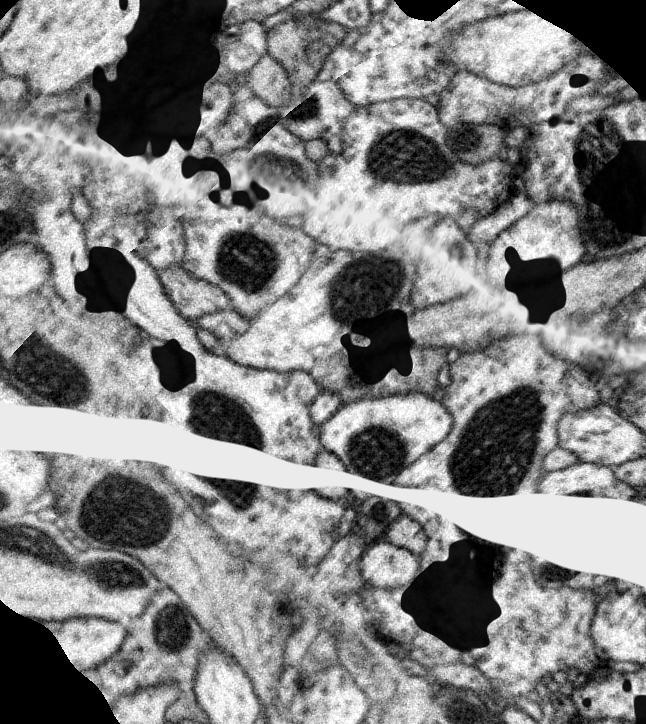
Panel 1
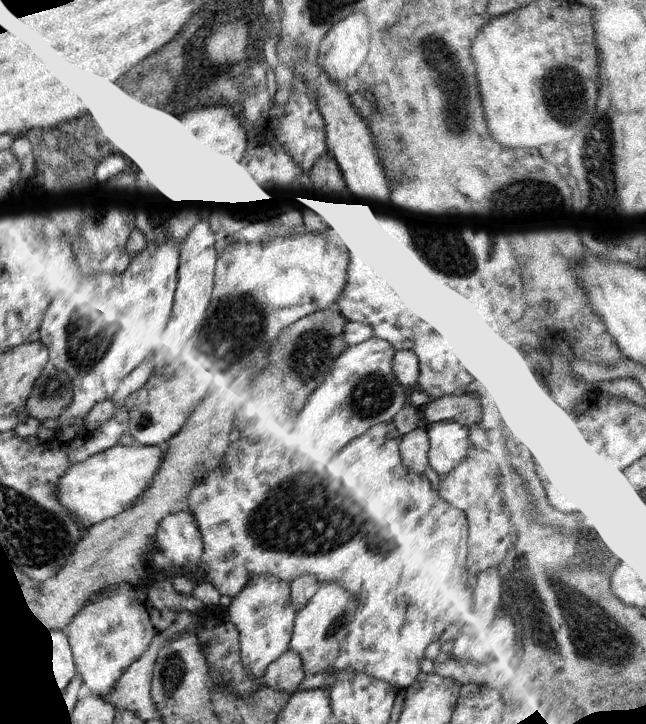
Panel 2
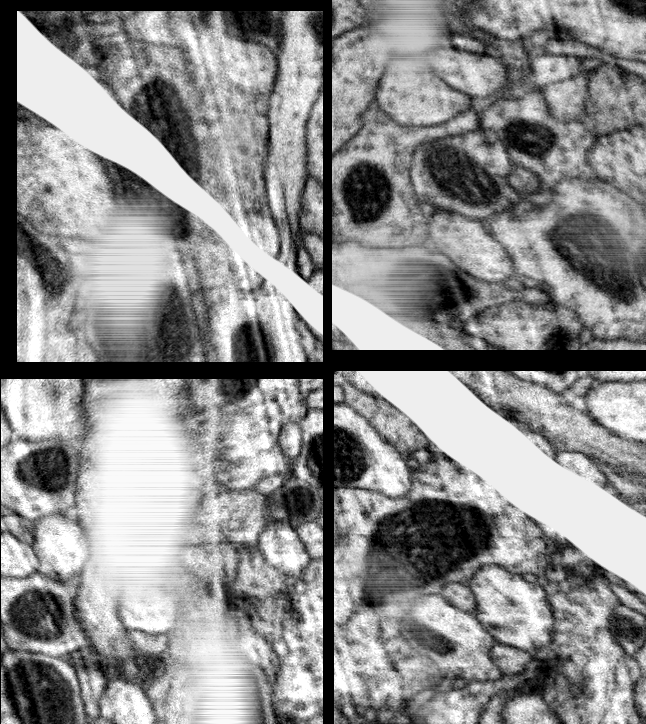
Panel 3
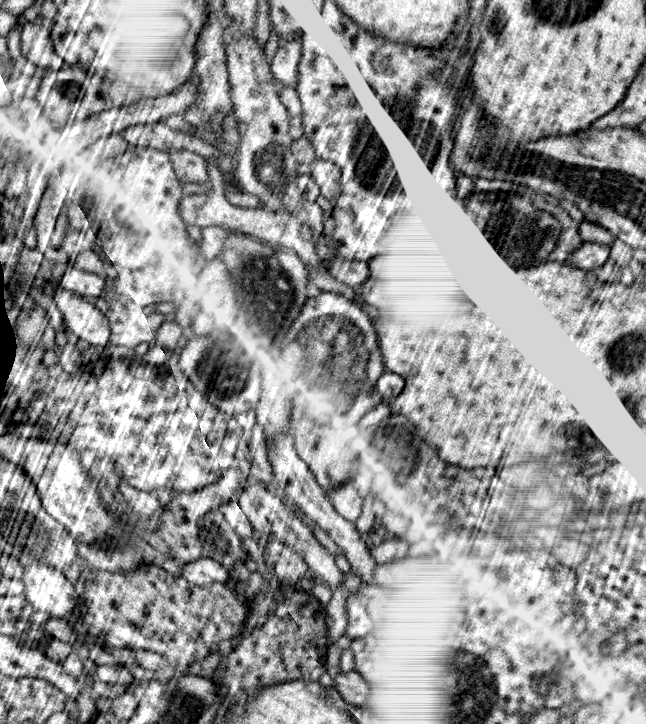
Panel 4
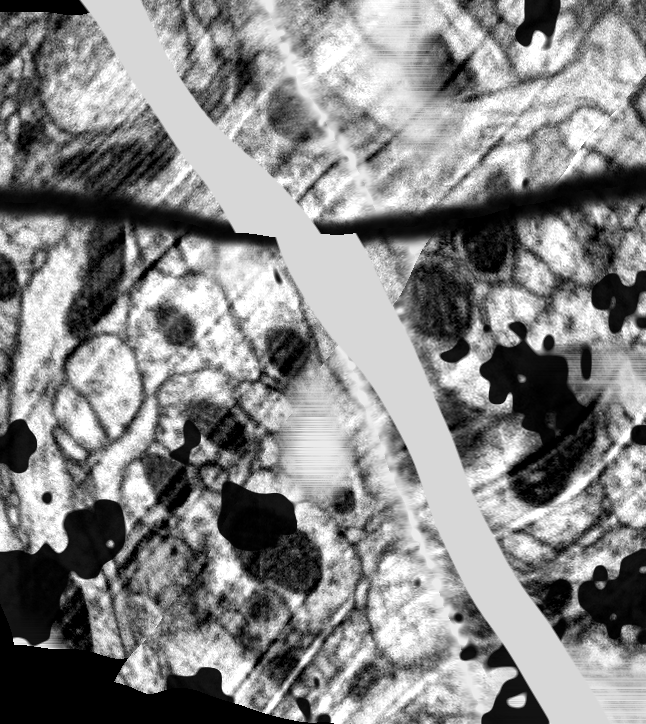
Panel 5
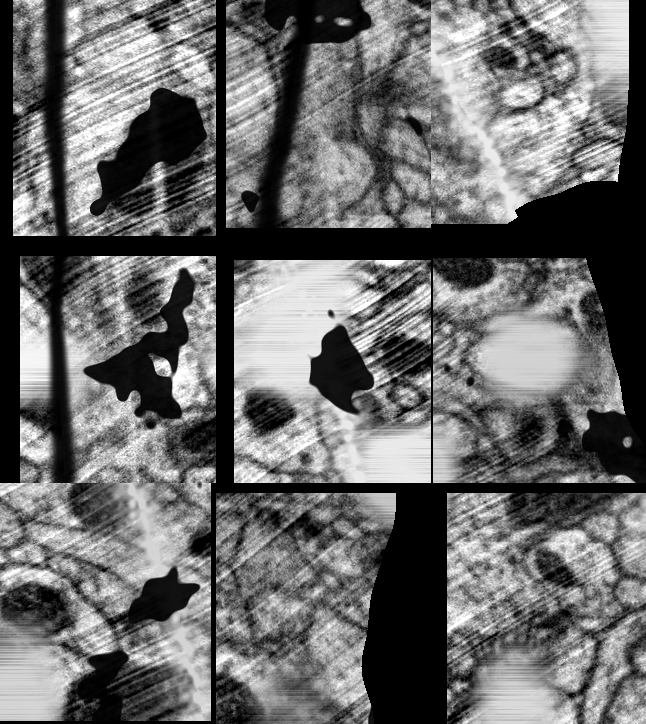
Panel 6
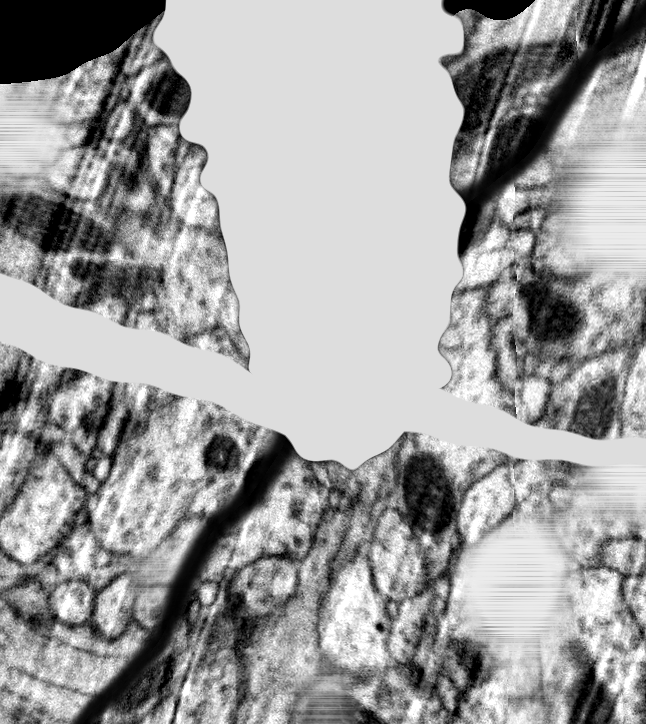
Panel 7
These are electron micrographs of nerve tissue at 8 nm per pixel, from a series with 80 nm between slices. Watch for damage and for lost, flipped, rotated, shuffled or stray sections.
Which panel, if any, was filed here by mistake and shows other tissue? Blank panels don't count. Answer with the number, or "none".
4

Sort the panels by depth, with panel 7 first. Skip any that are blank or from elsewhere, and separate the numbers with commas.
7, 2, 1, 3, 6, 5

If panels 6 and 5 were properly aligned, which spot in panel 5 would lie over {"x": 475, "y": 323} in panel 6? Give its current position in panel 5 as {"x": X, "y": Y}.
{"x": 354, "y": 555}

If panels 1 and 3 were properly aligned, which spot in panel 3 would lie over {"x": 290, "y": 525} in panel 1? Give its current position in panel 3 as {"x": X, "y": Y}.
{"x": 241, "y": 447}

